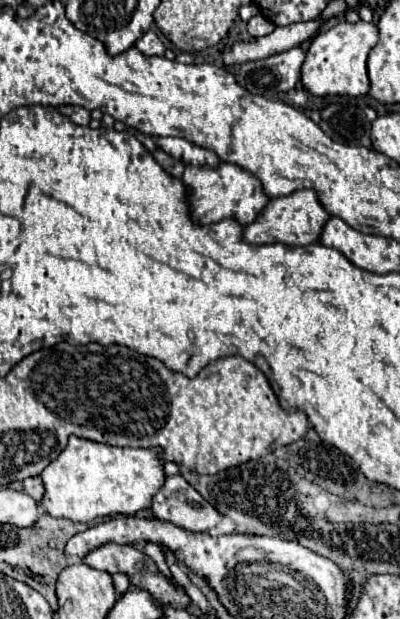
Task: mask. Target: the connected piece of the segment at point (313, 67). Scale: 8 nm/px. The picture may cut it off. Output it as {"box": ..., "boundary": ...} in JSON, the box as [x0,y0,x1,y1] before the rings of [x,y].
{"box":[300,21,378,97],"boundary":[[[338,21],[332,29],[320,33],[316,39],[312,39],[310,49],[306,51],[306,59],[300,69],[300,85],[318,97],[366,95],[368,85],[370,85],[368,71],[366,71],[366,57],[376,43],[378,43],[378,27],[374,23]]]}

